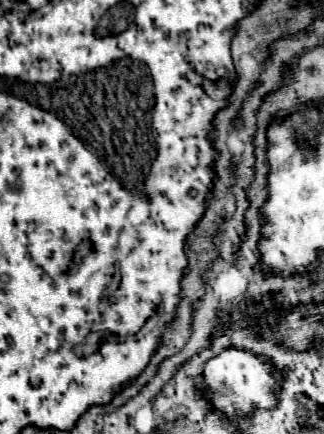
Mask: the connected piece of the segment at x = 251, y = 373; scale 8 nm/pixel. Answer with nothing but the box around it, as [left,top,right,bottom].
[205,350,277,418]

